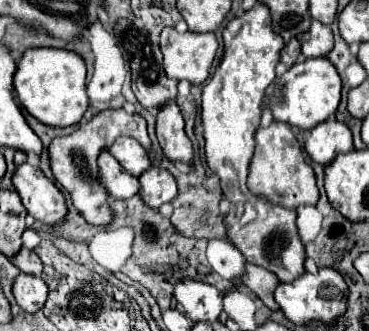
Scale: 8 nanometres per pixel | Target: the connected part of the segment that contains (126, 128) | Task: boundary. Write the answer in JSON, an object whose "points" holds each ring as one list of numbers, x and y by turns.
{"points":[[105,109,97,113,91,121,81,123,81,127,67,135,67,137,57,137,49,145,49,157,51,157,51,169,55,179,71,193,73,205,81,211,81,215,93,223,93,225,107,225,111,219,111,209,107,205,107,191,103,185,97,181,97,155,103,149,109,149,113,141,121,135,127,137,137,137,137,141,151,149,151,139,147,135,147,123,141,115,133,113,129,115,125,109]]}

